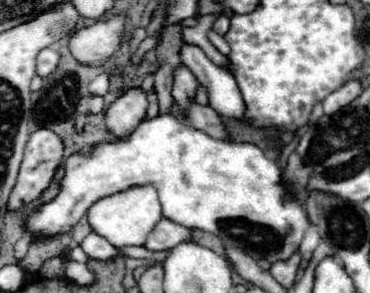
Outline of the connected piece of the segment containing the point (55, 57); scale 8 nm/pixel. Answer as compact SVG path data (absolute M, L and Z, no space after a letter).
M44 48L38 58L36 58L36 74L38 76L48 76L56 70L60 60L60 54L54 48Z

